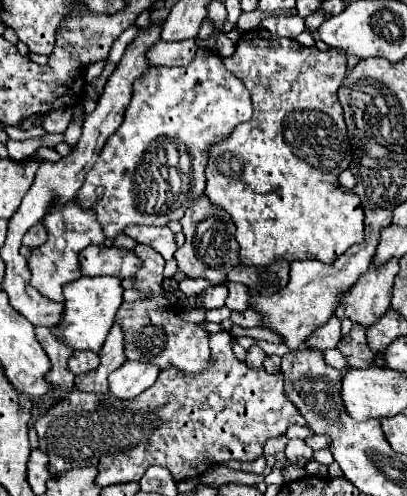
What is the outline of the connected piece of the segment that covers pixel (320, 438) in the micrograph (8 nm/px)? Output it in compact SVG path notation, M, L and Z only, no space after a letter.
M310 435L306 439L306 445L312 447L312 451L320 451L320 449L328 449L330 439L328 439L328 435Z

